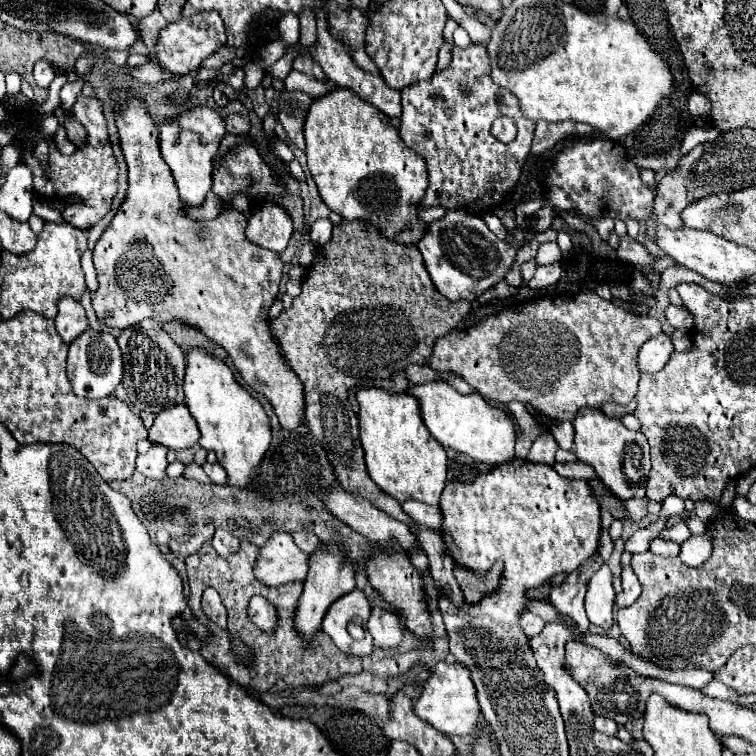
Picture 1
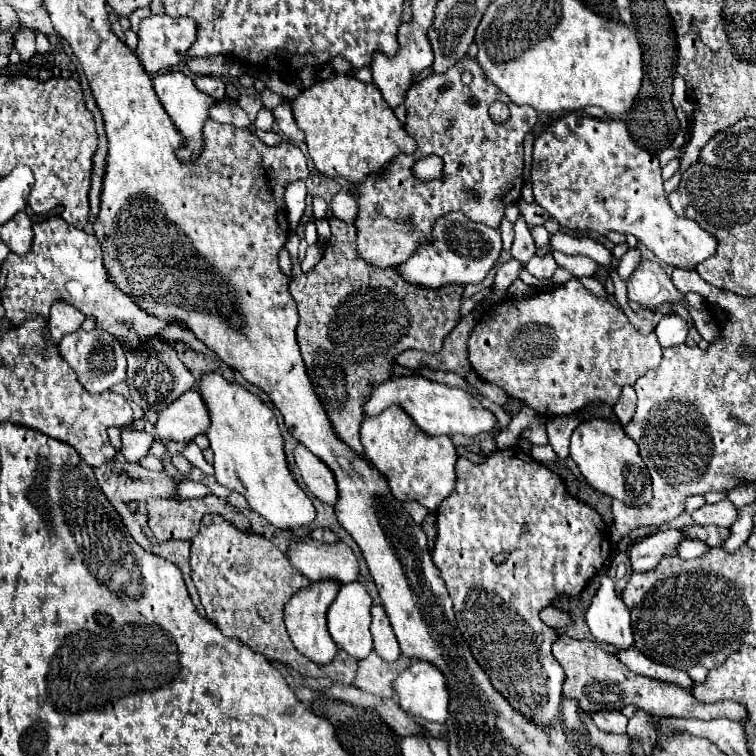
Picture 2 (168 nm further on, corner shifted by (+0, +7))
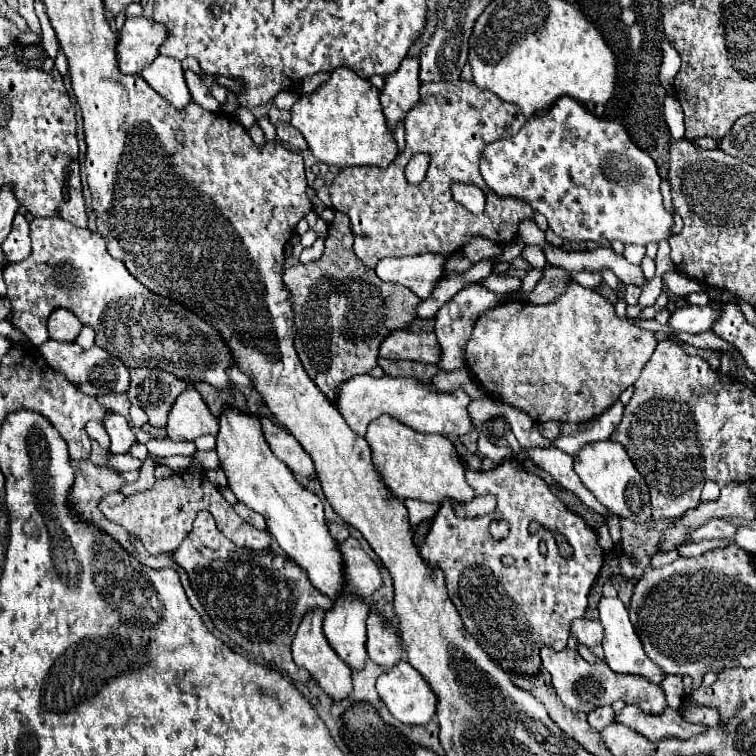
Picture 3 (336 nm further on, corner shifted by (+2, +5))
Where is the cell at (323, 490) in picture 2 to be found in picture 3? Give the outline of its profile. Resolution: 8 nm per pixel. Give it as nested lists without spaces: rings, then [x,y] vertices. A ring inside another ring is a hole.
[[[260,417],[260,421],[262,421],[262,429],[264,429],[264,435],[266,435],[266,441],[272,447],[272,453],[280,461],[284,461],[294,473],[300,473],[306,479],[316,477],[314,463],[312,463],[310,455],[302,449],[302,445],[298,445],[296,439],[286,429],[276,427],[270,419]]]

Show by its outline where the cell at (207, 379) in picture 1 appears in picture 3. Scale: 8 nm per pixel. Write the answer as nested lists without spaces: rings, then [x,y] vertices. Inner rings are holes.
[[[224,407],[216,439],[220,469],[226,473],[228,487],[236,499],[266,519],[272,537],[294,563],[308,571],[308,577],[318,591],[328,595],[332,601],[342,595],[342,555],[324,523],[322,503],[314,493],[306,491],[294,479],[292,471],[270,451],[270,445],[262,437],[258,415],[236,407]]]

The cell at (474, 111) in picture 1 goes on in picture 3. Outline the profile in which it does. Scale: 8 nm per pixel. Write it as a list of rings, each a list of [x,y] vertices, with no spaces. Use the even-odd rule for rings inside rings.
[[[456,79],[450,83],[422,83],[420,85],[420,103],[406,115],[406,149],[386,167],[346,167],[330,185],[332,207],[350,217],[352,233],[354,233],[354,253],[364,263],[364,267],[374,269],[376,263],[384,257],[406,257],[420,253],[442,253],[450,255],[460,245],[464,245],[472,235],[482,235],[486,239],[494,239],[500,243],[512,243],[516,239],[518,223],[526,217],[532,217],[532,207],[522,203],[522,199],[498,199],[494,191],[490,191],[478,171],[478,163],[482,159],[482,151],[486,143],[494,143],[498,139],[506,139],[516,135],[520,127],[526,123],[520,107],[514,103],[506,103],[498,99],[492,91],[484,91],[474,87],[472,81]],[[416,153],[430,153],[432,163],[428,167],[428,177],[422,185],[408,185],[404,179],[404,167]],[[450,183],[472,183],[478,185],[488,197],[488,209],[482,215],[472,215],[466,207],[454,201],[450,193]]]

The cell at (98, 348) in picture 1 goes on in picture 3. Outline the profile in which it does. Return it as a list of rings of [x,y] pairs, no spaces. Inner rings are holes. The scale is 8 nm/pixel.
[[[50,339],[40,347],[40,353],[44,355],[44,359],[50,367],[62,371],[86,395],[102,397],[106,393],[124,393],[124,391],[128,391],[130,375],[128,375],[126,365],[122,365],[118,357],[110,355],[108,351],[104,351],[96,345],[90,347],[90,349],[82,349],[78,343],[58,343],[58,341]]]

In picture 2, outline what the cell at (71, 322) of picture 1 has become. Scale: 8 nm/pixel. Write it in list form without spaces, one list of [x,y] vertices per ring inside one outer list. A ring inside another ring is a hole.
[[[56,301],[52,305],[50,319],[48,319],[48,327],[50,327],[52,339],[58,343],[64,335],[74,333],[76,329],[80,329],[84,319],[86,317],[76,307],[72,307],[72,305],[64,303],[64,301]]]

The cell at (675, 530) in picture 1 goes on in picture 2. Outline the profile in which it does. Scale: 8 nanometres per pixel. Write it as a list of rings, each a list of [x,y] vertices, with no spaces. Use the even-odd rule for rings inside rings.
[[[722,499],[714,505],[704,505],[698,511],[692,513],[694,521],[698,525],[722,525],[722,527],[732,527],[732,523],[738,517],[738,509],[732,505],[730,499]]]

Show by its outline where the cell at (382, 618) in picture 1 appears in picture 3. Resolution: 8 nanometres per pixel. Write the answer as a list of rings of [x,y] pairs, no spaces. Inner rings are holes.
[[[374,611],[368,615],[366,651],[368,651],[368,659],[382,665],[384,669],[394,667],[394,663],[398,663],[398,659],[402,659],[404,655],[396,627],[392,623],[390,627],[386,627],[386,623],[382,623],[382,617]]]

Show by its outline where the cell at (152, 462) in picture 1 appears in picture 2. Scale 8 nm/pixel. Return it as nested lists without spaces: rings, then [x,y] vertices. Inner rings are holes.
[[[130,427],[122,429],[122,453],[130,463],[136,463],[144,455],[148,455],[148,449],[152,445],[154,437],[148,435],[146,431],[136,431]]]

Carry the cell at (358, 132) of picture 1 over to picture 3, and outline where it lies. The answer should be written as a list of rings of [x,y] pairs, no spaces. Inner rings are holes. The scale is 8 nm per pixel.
[[[338,67],[314,93],[302,95],[294,103],[290,123],[304,135],[316,161],[336,165],[338,169],[363,165],[386,168],[392,157],[398,155],[398,145],[382,113],[378,95],[378,89],[368,79],[358,77],[346,67]]]

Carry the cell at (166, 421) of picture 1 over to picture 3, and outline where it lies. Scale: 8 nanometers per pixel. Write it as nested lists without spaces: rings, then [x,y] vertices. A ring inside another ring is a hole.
[[[188,387],[178,395],[174,409],[168,415],[166,433],[172,441],[196,441],[202,435],[216,435],[218,417],[212,415],[202,395],[194,387]]]

